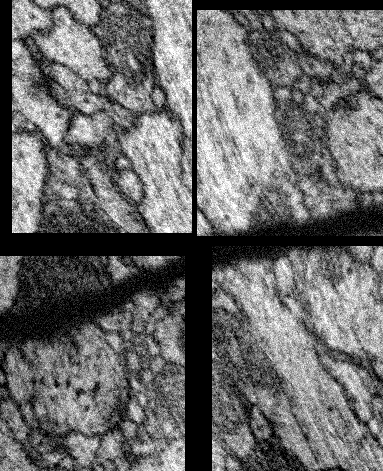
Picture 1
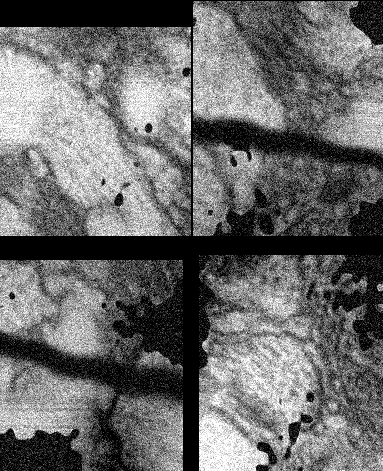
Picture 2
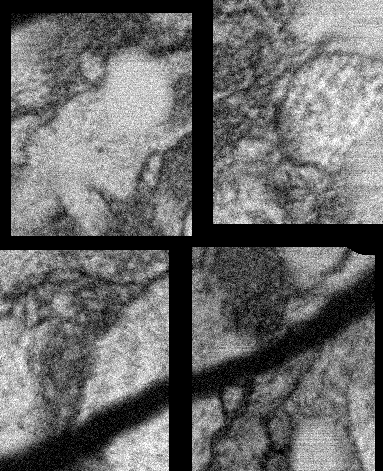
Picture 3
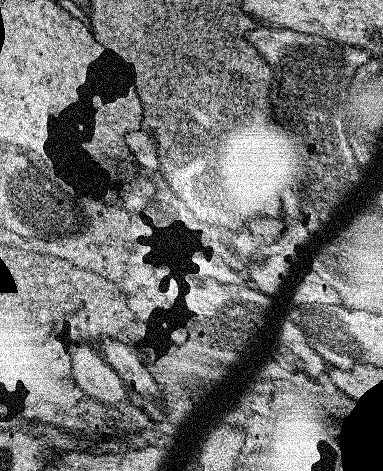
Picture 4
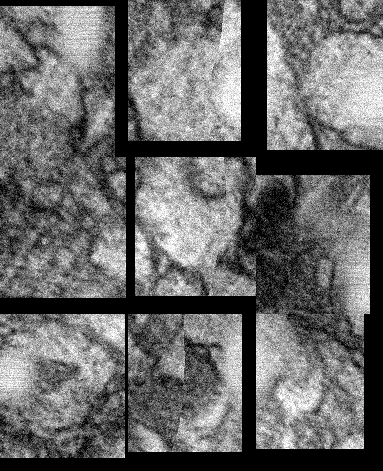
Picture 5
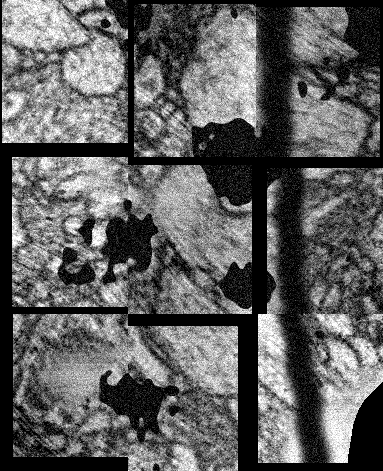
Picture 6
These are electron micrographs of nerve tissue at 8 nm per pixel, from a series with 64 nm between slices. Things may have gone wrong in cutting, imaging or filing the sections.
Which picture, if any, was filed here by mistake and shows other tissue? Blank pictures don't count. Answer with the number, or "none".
4

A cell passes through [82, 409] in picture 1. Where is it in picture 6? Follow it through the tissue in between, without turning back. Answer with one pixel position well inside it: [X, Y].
[68, 342]

